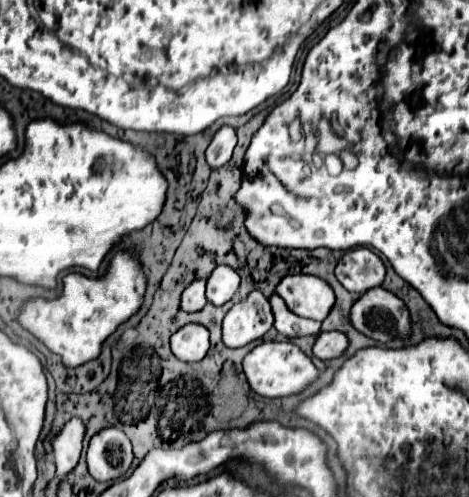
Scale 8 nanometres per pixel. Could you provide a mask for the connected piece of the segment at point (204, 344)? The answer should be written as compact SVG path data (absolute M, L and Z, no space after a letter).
M188 323L170 337L170 343L180 361L202 361L210 347L210 333L204 325Z

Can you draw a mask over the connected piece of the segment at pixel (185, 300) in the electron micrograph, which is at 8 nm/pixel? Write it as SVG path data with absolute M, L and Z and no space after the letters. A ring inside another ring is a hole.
M194 279L182 293L182 309L188 313L194 313L206 305L206 279Z

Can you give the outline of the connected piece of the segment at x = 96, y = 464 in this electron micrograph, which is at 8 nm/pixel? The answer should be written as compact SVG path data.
M106 427L90 439L86 459L96 481L114 481L132 465L132 443L120 429Z

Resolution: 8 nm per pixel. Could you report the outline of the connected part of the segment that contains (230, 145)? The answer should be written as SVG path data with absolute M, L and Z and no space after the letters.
M222 125L214 133L214 137L212 137L212 141L210 141L210 145L206 149L206 161L211 169L222 167L224 163L228 163L230 157L232 157L234 147L236 147L236 131L234 131L234 127Z

